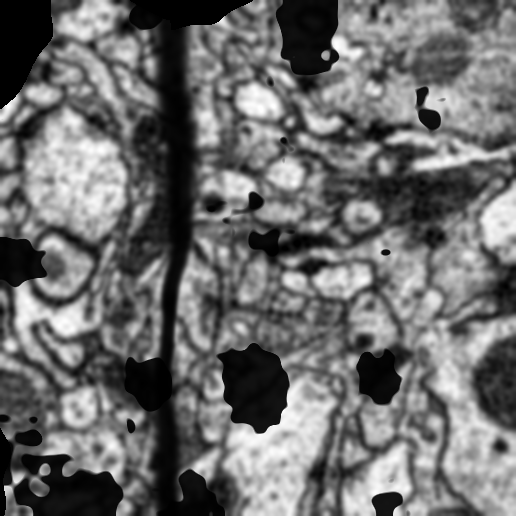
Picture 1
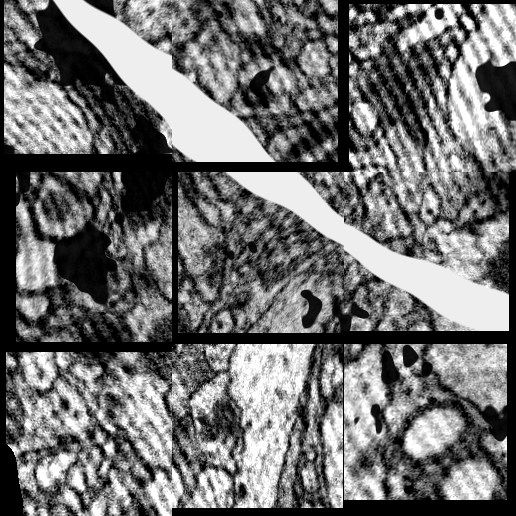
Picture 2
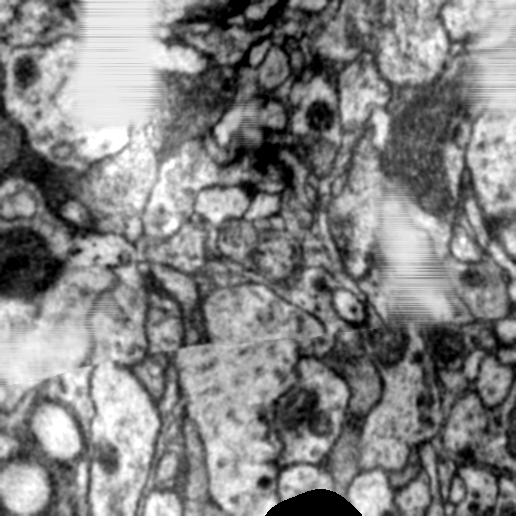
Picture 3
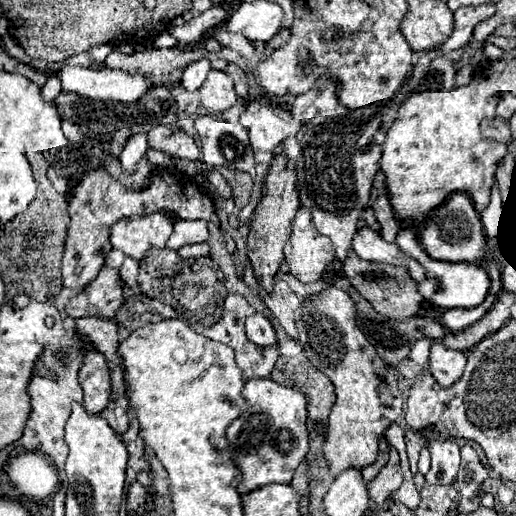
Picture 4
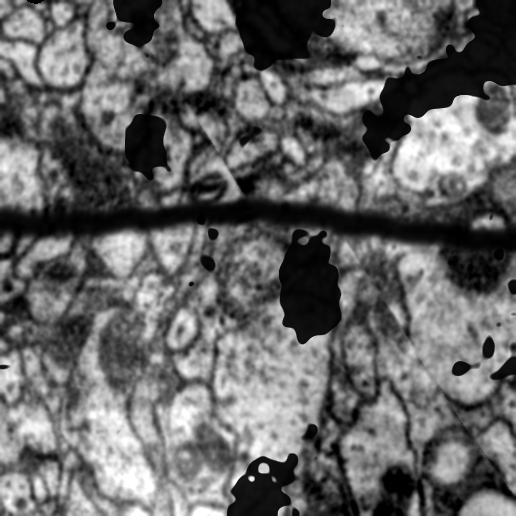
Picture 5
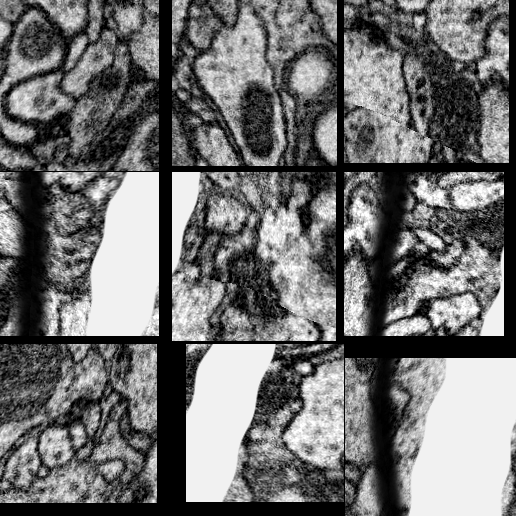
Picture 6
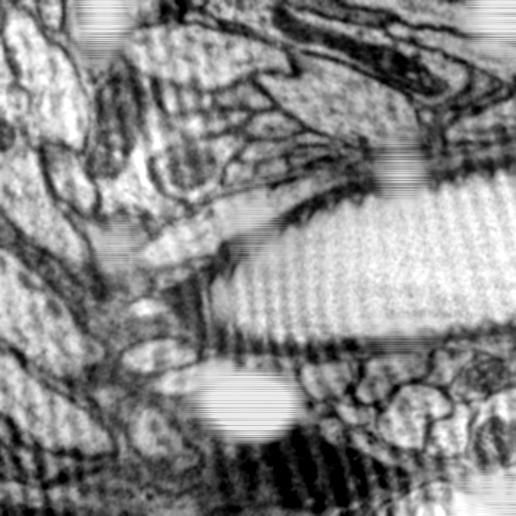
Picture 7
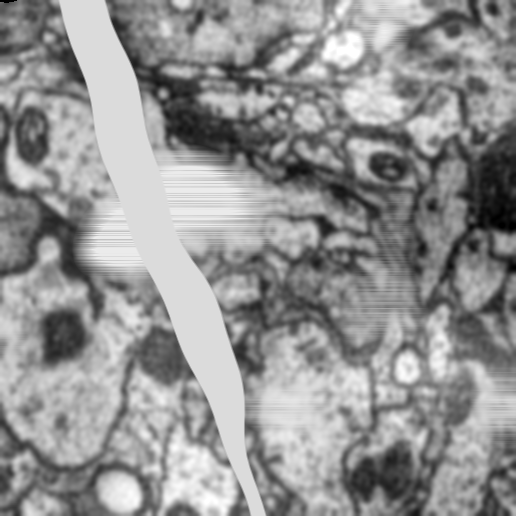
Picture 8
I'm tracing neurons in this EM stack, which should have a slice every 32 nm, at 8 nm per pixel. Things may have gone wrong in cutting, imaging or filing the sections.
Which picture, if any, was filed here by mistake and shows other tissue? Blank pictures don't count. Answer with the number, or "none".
7

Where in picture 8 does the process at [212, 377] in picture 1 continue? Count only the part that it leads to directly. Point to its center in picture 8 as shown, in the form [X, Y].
[405, 367]

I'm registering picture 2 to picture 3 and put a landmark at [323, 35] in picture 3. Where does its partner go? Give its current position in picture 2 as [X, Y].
[262, 17]

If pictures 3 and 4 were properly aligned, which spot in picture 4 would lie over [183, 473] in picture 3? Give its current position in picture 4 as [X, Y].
[151, 499]

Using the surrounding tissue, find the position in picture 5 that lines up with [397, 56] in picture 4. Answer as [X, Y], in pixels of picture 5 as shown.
[97, 88]

